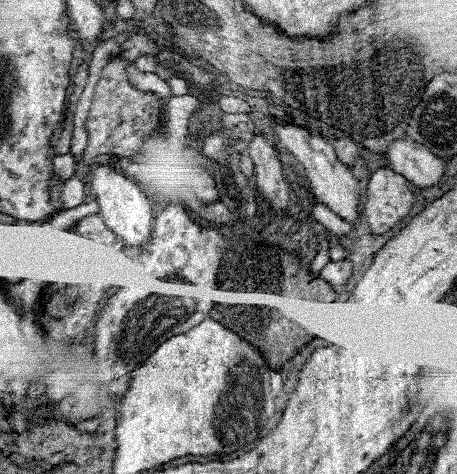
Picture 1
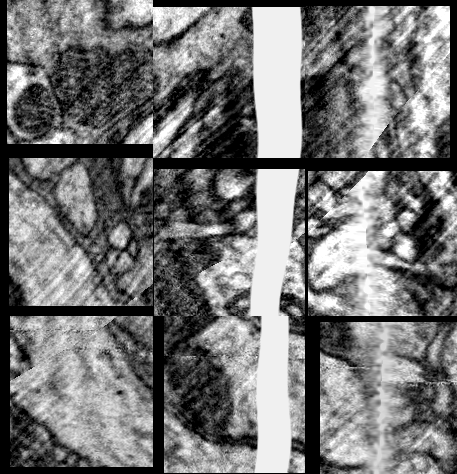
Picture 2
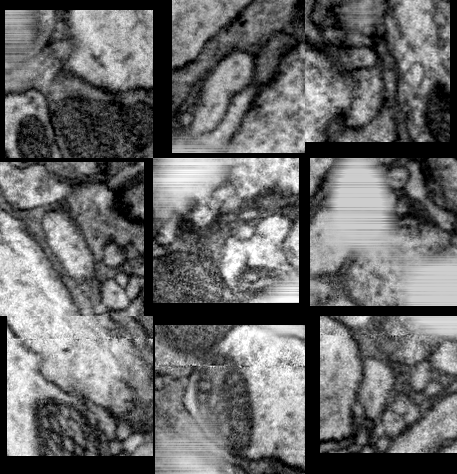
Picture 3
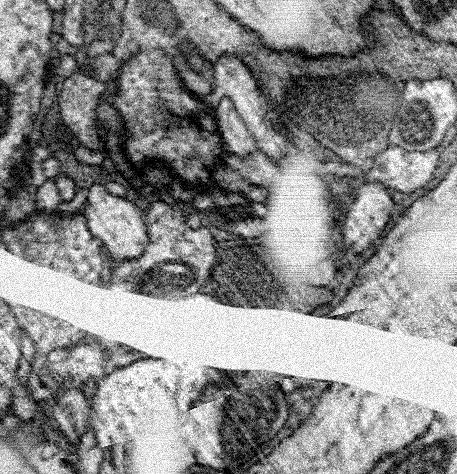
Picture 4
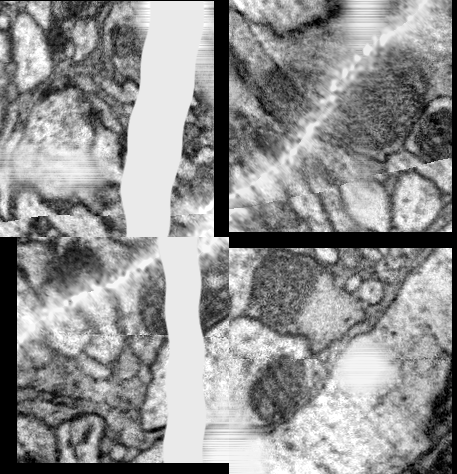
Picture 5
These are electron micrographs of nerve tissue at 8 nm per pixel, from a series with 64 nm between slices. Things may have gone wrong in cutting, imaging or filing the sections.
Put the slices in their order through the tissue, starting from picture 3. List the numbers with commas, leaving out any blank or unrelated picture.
3, 4, 2, 1, 5

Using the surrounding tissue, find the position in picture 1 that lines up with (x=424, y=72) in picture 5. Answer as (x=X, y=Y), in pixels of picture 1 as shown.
(x=424, y=51)

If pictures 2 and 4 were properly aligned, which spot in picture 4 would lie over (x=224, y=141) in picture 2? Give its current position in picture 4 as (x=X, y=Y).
(x=202, y=142)

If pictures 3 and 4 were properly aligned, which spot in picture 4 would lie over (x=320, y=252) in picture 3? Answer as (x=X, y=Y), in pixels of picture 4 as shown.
(x=129, y=242)

